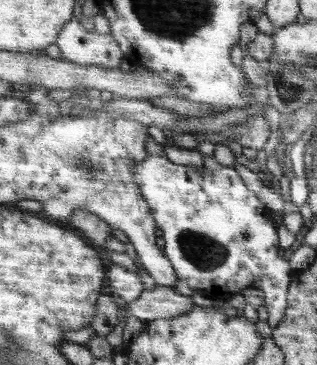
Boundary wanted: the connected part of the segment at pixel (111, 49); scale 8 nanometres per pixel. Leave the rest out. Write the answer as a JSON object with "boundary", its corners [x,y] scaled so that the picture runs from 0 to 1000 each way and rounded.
{"boundary":[[[237,49],[202,68],[174,121],[186,126],[199,164],[249,178],[369,186],[391,153],[350,93],[281,88]]]}

